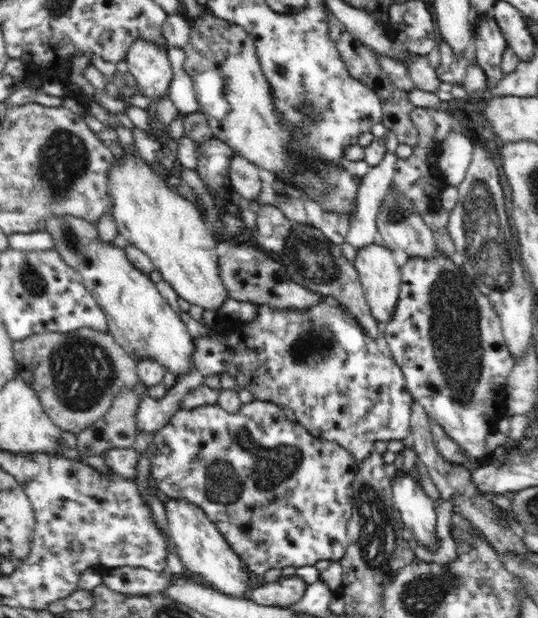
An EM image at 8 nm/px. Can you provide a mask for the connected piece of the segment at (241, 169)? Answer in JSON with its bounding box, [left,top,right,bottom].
[230,153,261,203]

